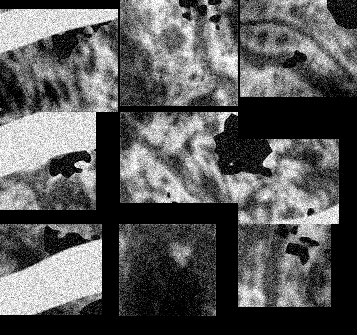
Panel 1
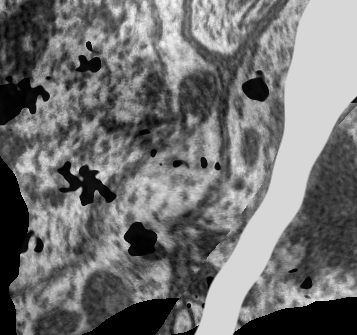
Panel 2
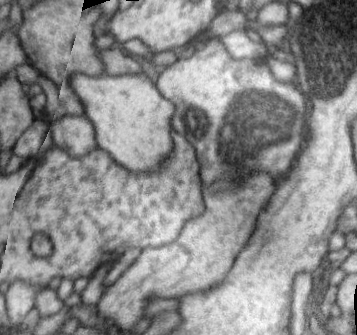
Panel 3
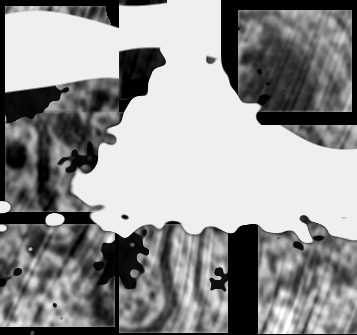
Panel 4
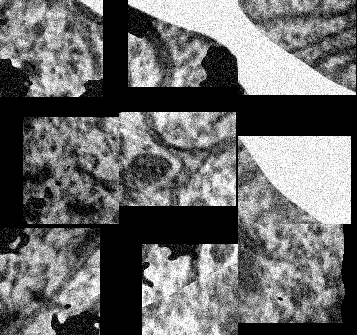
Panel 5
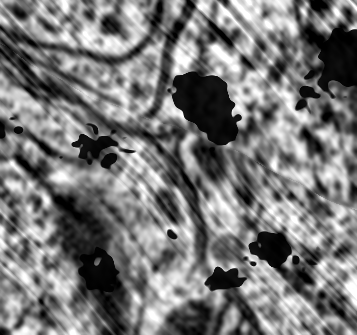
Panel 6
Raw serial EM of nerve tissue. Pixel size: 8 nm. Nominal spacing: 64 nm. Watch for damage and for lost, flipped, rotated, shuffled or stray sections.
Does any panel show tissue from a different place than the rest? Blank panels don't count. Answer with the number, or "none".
3

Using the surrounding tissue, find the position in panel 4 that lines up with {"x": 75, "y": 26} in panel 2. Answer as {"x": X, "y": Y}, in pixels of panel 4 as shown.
{"x": 48, "y": 260}

